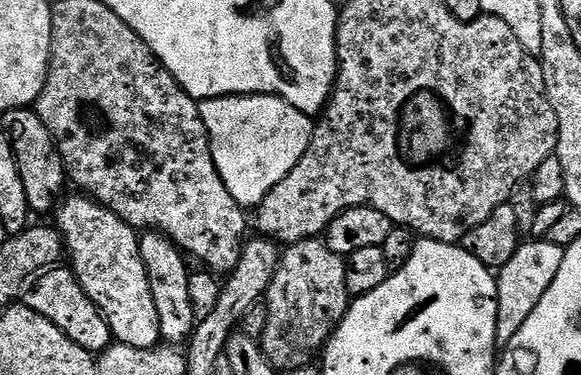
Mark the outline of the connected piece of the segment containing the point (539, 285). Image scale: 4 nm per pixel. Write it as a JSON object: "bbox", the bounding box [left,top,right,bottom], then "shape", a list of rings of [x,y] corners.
{"bbox":[495,239,565,346],"shape":[[[526,239],[515,250],[515,255],[507,266],[503,266],[496,273],[497,277],[497,325],[495,334],[497,343],[501,346],[508,346],[511,338],[531,318],[535,306],[539,306],[543,294],[547,294],[547,289],[551,282],[555,282],[555,274],[559,274],[559,266],[563,266],[565,249],[555,246],[555,242],[546,239]]]}

